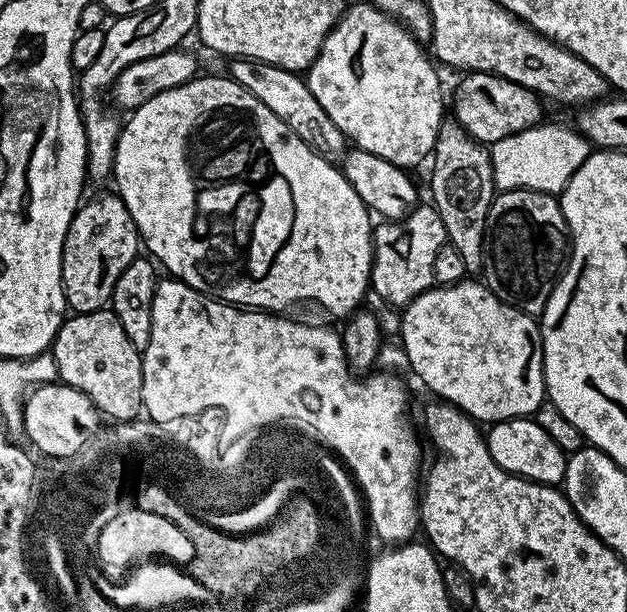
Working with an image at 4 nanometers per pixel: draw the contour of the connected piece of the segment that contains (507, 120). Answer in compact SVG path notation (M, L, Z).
M470 73L457 85L453 93L452 116L461 124L463 131L486 147L492 147L496 141L513 137L528 129L542 124L542 98L532 93L519 83L511 83L511 79L503 79L497 73Z

